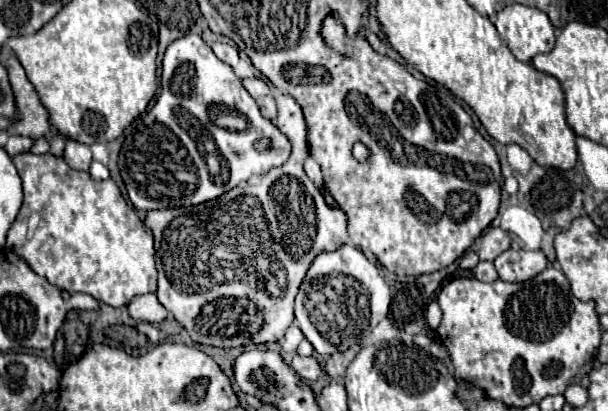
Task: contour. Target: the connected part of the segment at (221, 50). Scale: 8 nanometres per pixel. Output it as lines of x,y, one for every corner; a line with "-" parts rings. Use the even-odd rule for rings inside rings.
218,41
218,43
212,45
212,51
220,61
224,61
224,63
228,63
232,67
238,63
238,47
236,45
228,45
228,43

